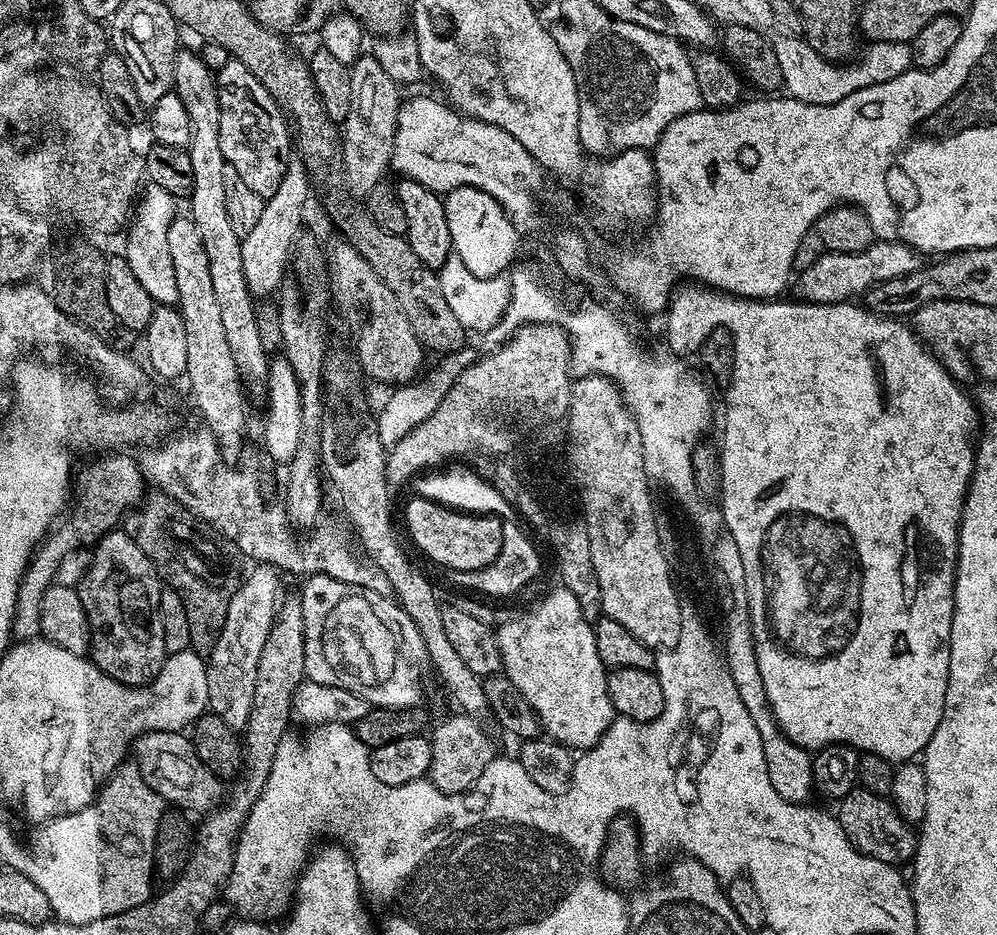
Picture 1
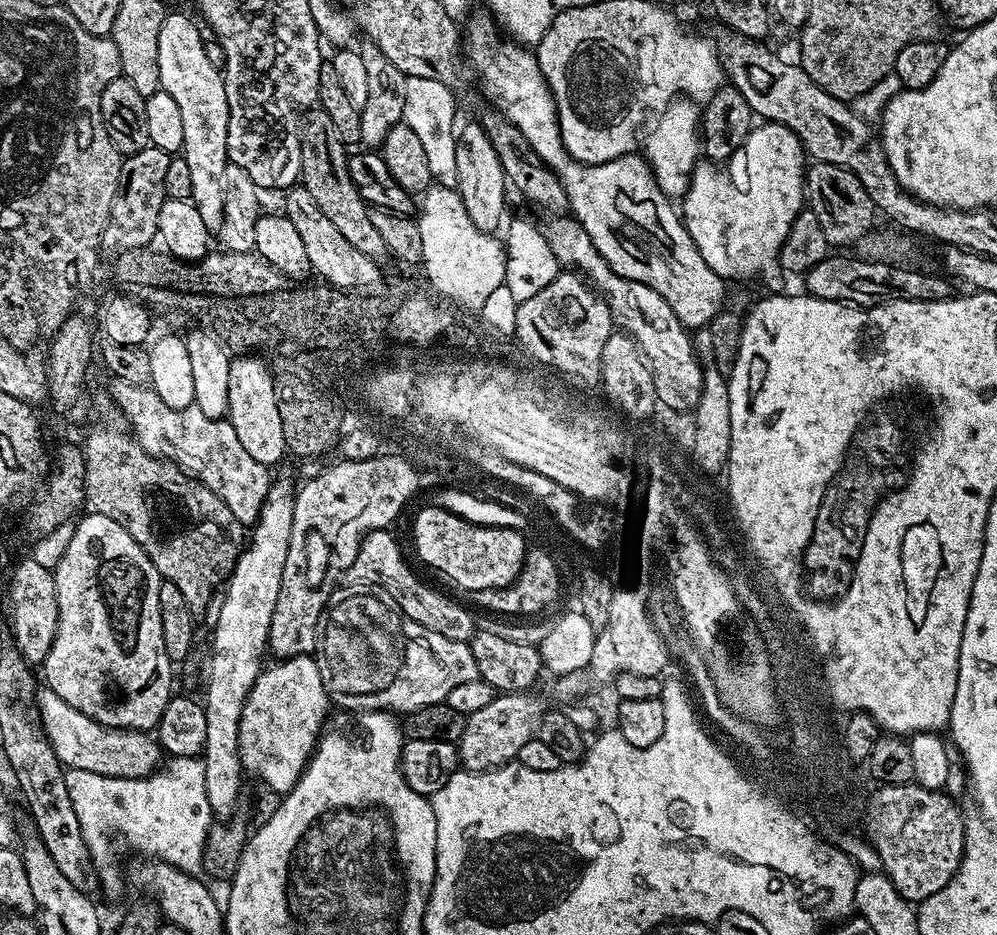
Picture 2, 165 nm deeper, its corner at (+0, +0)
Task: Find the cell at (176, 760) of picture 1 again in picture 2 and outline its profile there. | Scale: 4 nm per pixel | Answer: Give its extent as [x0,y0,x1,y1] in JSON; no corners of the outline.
[35,686,162,778]

